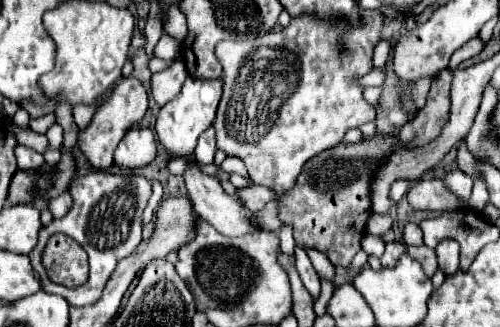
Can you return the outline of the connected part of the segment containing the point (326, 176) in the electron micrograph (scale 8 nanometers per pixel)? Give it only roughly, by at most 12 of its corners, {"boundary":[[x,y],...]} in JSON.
{"boundary":[[395,138],[339,144],[277,200],[299,248],[347,268]]}

